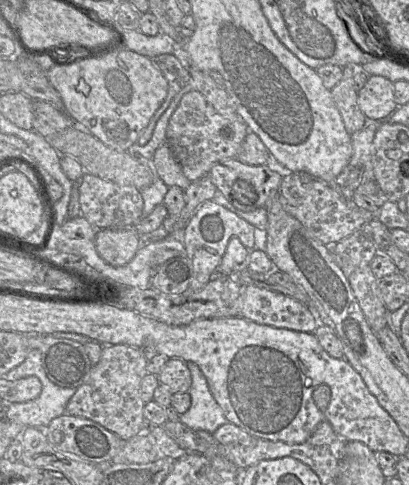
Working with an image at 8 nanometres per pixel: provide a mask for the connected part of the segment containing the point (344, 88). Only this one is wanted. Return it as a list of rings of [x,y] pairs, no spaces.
[[[350,63],[342,70],[342,78],[331,90],[331,95],[347,132],[352,135],[366,124],[366,116],[358,105],[358,93],[354,89],[354,75],[363,71],[363,64]]]

